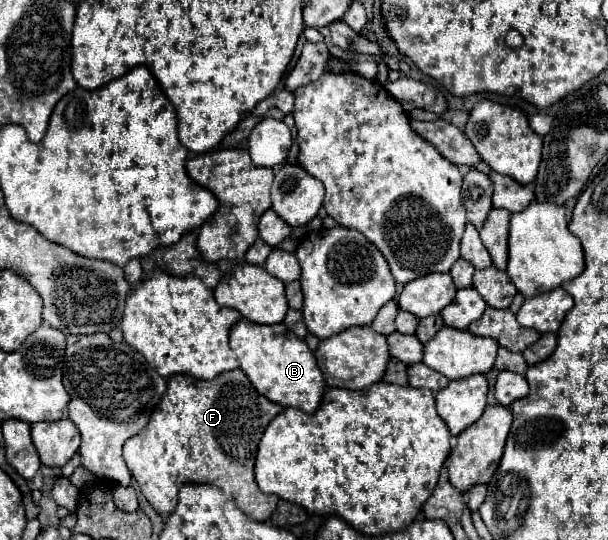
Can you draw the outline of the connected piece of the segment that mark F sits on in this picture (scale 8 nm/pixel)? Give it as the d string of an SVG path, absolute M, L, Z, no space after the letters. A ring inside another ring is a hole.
M240 368L220 374L218 378L212 380L196 380L186 374L174 374L168 378L168 390L162 396L158 410L154 410L154 414L150 416L146 430L124 444L126 466L130 468L134 480L140 484L144 498L152 504L152 508L160 516L166 516L174 510L176 498L154 498L154 484L168 488L178 482L178 484L218 486L228 498L236 502L236 506L242 512L246 512L256 522L266 522L278 504L278 496L268 496L258 488L254 480L254 460L264 430L268 428L272 418L282 410L284 408L280 404L274 404L262 394L258 394L258 390L250 384L250 380Z

